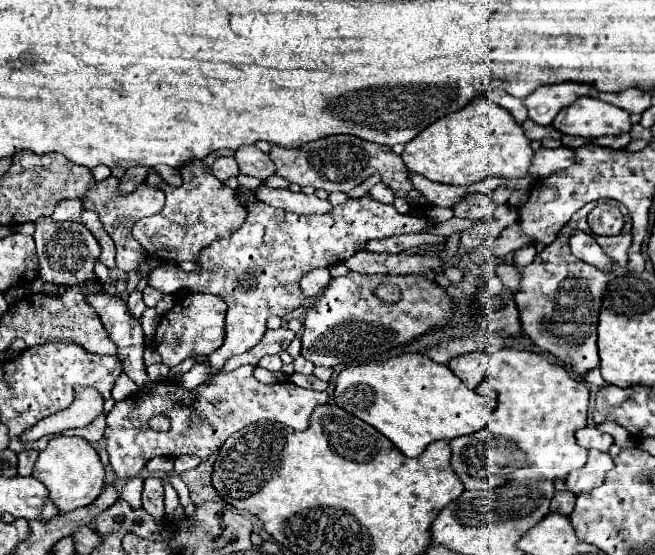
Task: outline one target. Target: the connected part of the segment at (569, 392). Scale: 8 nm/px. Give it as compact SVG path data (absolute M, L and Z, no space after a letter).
M501 349L491 355L489 371L483 379L489 387L499 393L497 409L487 427L473 435L457 437L451 445L451 467L461 479L465 489L493 489L507 481L555 481L565 479L571 471L579 469L587 461L587 449L579 447L575 441L575 431L587 425L589 409L589 389L585 381L573 379L561 365L551 365L543 355L517 349Z

